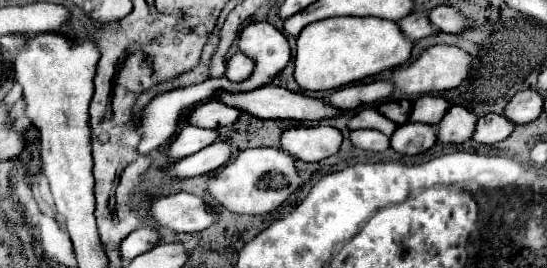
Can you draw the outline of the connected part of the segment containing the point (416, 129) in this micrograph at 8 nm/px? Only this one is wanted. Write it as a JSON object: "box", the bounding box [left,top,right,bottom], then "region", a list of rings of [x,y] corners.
{"box":[391,123,435,155],"region":[[[405,123],[391,135],[391,147],[397,153],[419,155],[425,153],[435,143],[435,129],[423,123]]]}

